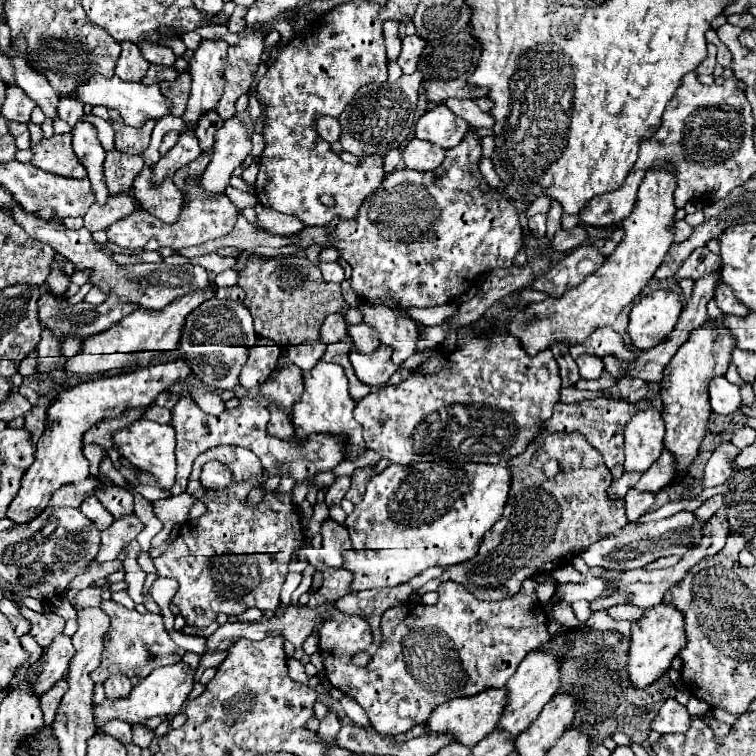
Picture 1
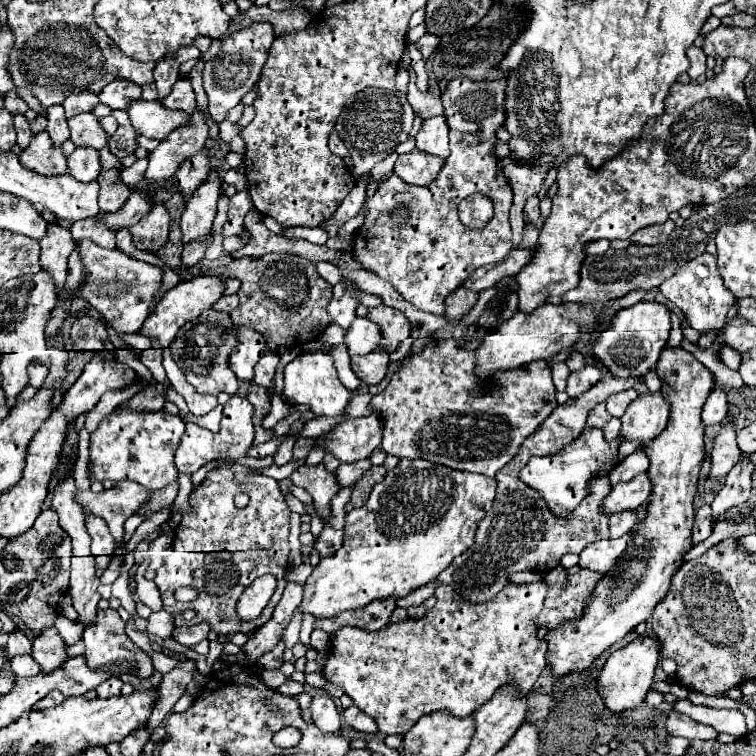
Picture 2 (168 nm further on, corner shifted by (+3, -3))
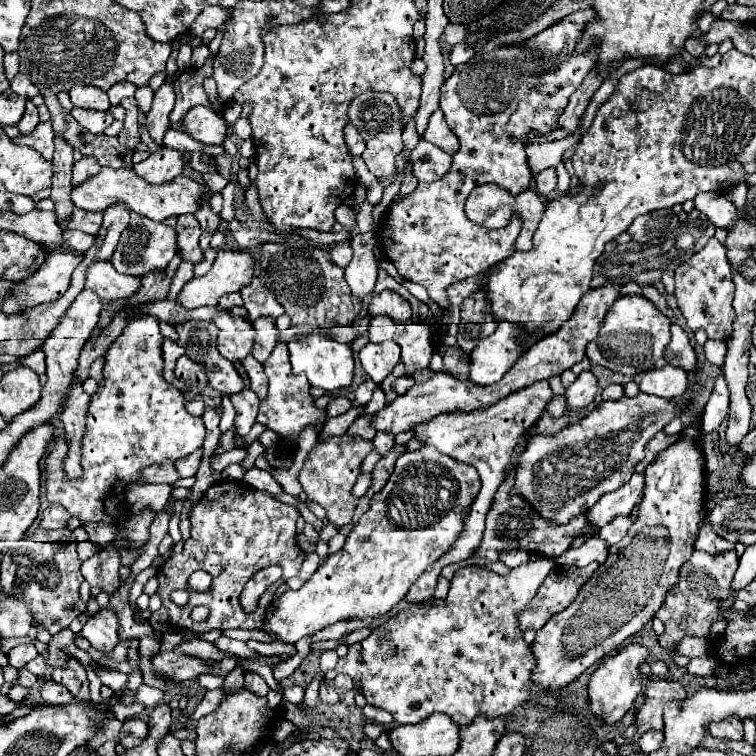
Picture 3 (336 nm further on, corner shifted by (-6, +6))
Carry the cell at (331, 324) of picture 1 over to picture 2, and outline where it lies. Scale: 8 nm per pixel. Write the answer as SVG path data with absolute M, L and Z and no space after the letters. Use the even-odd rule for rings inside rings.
M342 283L334 285L334 297L332 297L330 305L326 307L332 321L336 325L340 325L342 329L348 329L348 325L352 325L352 321L354 321L356 307L358 307L358 301L350 293L344 291Z

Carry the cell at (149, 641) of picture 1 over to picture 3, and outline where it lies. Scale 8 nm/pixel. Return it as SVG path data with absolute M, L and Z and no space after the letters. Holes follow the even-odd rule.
M99 610L95 616L91 616L81 634L89 640L89 644L101 652L111 652L117 644L117 616L113 610Z

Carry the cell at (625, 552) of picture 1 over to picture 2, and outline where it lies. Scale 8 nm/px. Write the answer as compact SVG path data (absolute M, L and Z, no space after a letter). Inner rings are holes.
M630 531L618 539L602 539L594 541L580 553L580 567L608 573L616 567L618 559L622 559L624 551L628 549L628 543L634 539L636 531Z

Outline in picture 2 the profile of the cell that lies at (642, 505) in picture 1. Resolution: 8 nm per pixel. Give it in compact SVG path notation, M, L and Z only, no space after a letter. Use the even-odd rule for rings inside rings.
M626 509L622 513L614 513L612 515L612 521L610 521L610 537L616 539L616 537L622 537L624 533L628 533L630 529L634 529L636 525L636 513Z

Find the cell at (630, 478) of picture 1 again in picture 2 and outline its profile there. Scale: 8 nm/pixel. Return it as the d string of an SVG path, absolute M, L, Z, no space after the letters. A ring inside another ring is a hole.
M636 451L632 455L628 455L622 463L618 463L612 471L610 471L610 483L626 483L632 481L638 473L644 473L648 469L648 457L644 451Z

